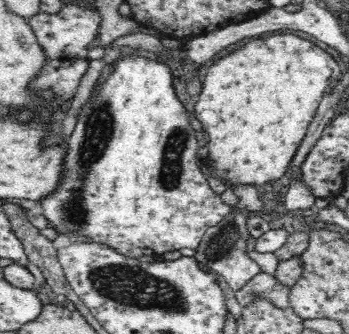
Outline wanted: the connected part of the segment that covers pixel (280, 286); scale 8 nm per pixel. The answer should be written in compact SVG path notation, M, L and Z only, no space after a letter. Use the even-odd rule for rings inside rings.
M260 272L253 277L241 291L236 293L236 298L241 306L253 303L255 297L264 297L273 306L279 309L290 307L290 296L292 287L284 285L283 282L269 273Z

